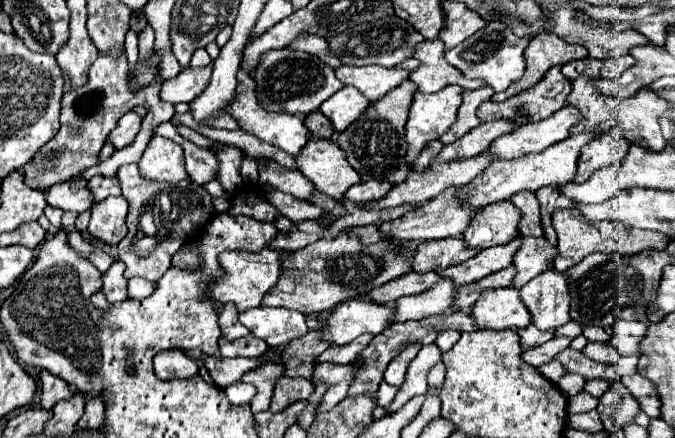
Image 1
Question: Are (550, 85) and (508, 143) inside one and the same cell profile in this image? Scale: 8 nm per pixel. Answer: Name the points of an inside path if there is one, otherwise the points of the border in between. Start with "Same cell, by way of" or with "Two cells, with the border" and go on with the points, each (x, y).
Two cells, with the border (516, 127), (546, 120), (566, 105)

